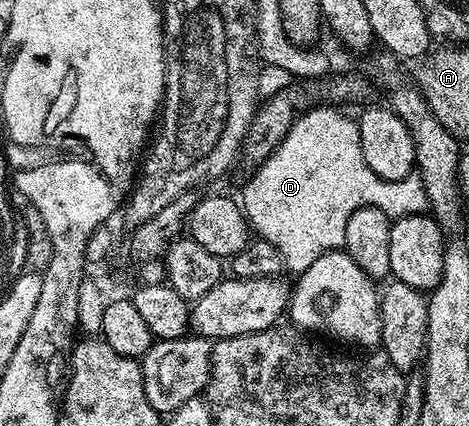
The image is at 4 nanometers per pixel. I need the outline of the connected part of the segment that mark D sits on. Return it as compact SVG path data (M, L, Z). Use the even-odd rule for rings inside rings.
M314 107L302 112L268 159L254 170L255 175L246 185L241 198L242 209L254 234L260 240L278 247L282 266L297 275L311 267L319 255L344 246L347 219L351 219L356 209L370 205L386 213L389 218L396 219L425 213L429 208L427 191L423 187L420 173L412 171L398 181L385 181L371 171L360 150L358 122L341 113L344 112L337 107Z

